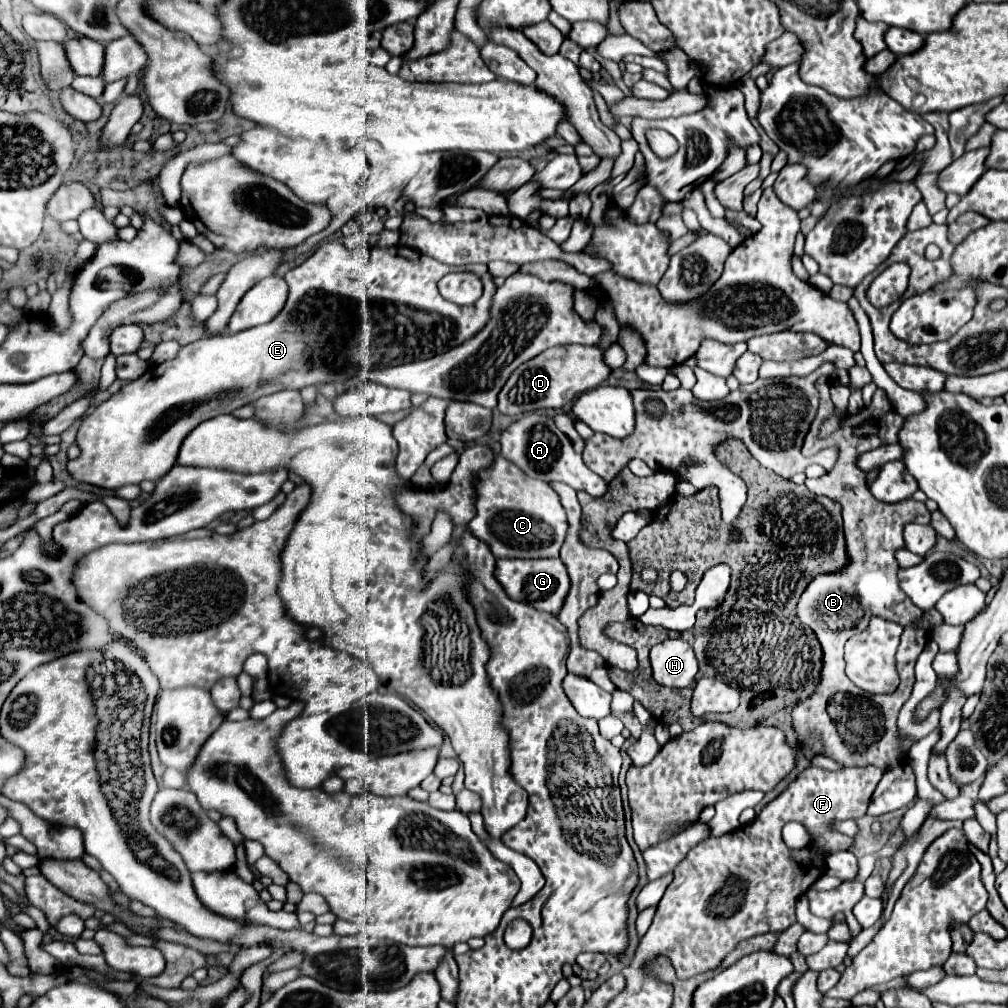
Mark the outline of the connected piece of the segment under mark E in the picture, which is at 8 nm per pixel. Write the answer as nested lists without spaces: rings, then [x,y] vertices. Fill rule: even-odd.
[[[341,240],[323,244],[301,266],[285,274],[285,282],[289,284],[289,298],[285,308],[271,322],[233,336],[221,334],[183,346],[177,358],[155,366],[153,372],[149,368],[141,378],[123,386],[117,394],[113,394],[107,402],[83,418],[77,432],[81,456],[67,462],[67,472],[77,482],[107,490],[117,490],[127,484],[141,484],[143,480],[157,482],[177,462],[183,438],[203,420],[219,414],[231,414],[233,410],[255,402],[265,394],[275,394],[287,388],[301,390],[321,382],[335,382],[339,386],[363,370],[427,360],[435,354],[443,354],[455,346],[461,346],[489,322],[491,298],[497,286],[485,264],[473,264],[471,272],[477,274],[485,286],[483,296],[471,306],[447,302],[439,294],[437,282],[455,270],[459,268],[435,262],[435,258],[427,258],[425,254],[419,254],[417,250],[401,244],[391,248],[361,246],[357,250],[347,250]]]

